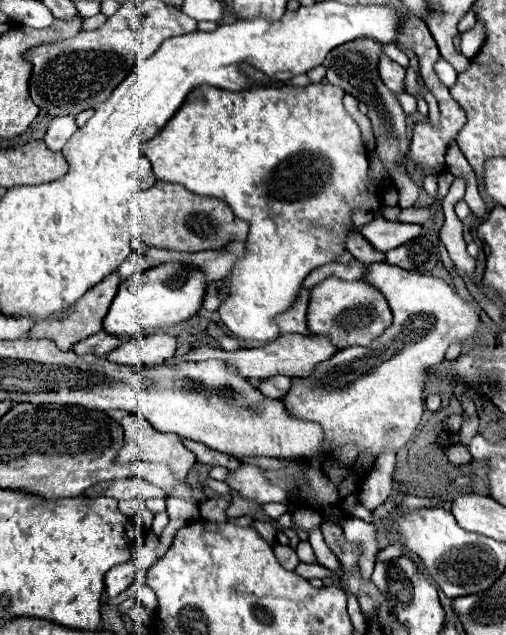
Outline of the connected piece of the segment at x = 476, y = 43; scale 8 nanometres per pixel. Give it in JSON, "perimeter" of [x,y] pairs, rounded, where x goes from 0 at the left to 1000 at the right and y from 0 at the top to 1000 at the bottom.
{"perimeter":[[[941,35],[941,41],[937,44],[929,44],[929,47],[921,47],[917,54],[913,54],[913,66],[909,66],[909,72],[913,72],[913,85],[921,88],[921,91],[937,91],[941,88],[941,82],[945,82],[945,76],[957,69],[957,38],[953,35]]]}

